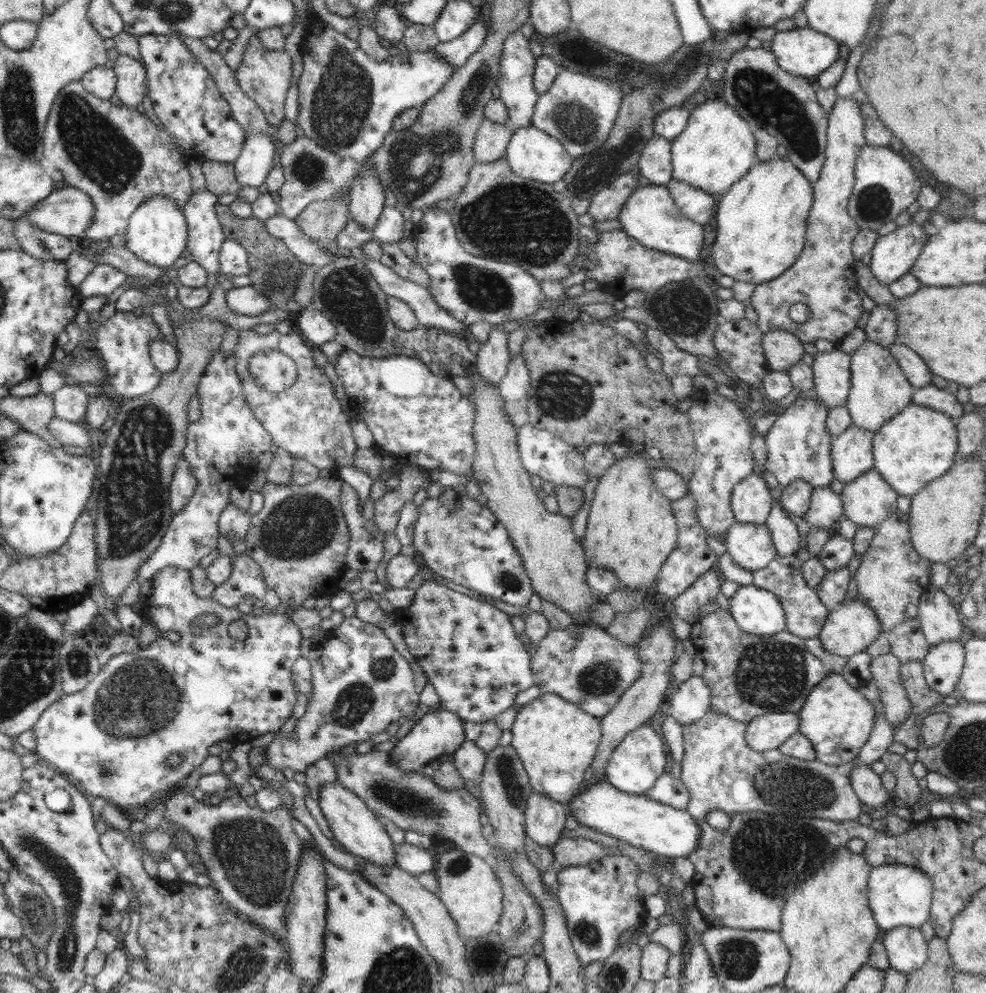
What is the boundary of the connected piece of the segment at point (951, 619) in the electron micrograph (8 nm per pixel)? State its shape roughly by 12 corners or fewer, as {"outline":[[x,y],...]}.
{"outline":[[932,584],[917,619],[929,646],[965,630],[950,596]]}

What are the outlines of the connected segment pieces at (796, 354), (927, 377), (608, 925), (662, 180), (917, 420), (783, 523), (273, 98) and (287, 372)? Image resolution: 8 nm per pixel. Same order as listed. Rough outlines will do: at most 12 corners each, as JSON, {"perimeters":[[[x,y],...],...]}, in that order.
{"perimeters":[[[784,329],[764,333],[769,370],[788,371],[805,354],[802,341]],[[897,341],[890,345],[910,384],[931,385],[934,374],[918,353]],[[626,856],[560,868],[555,895],[584,968],[648,925]],[[655,135],[637,167],[651,184],[673,178],[672,140]],[[912,402],[876,430],[873,467],[912,498],[954,466],[952,418]],[[777,500],[765,523],[778,555],[802,551],[798,526]],[[252,35],[234,73],[265,120],[285,120],[292,78],[285,50]],[[240,330],[246,402],[273,444],[333,473],[358,446],[311,346]]]}

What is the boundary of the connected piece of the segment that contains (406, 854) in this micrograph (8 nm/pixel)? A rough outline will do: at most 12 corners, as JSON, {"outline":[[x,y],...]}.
{"outline":[[394,844],[397,866],[417,876],[436,868],[429,849]]}

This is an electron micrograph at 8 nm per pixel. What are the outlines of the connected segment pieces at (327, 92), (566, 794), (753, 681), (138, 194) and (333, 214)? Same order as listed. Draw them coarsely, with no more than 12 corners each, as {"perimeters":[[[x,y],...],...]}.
{"perimeters":[[[312,9],[300,43],[304,137],[361,163],[457,68],[372,60]],[[552,693],[520,706],[511,745],[531,789],[583,788],[600,720]],[[729,610],[689,640],[715,714],[798,713],[829,673],[787,631],[743,632]],[[80,80],[56,95],[43,162],[94,207],[87,243],[147,198],[184,208],[188,155]],[[344,198],[308,204],[294,219],[322,251],[337,251]]]}

